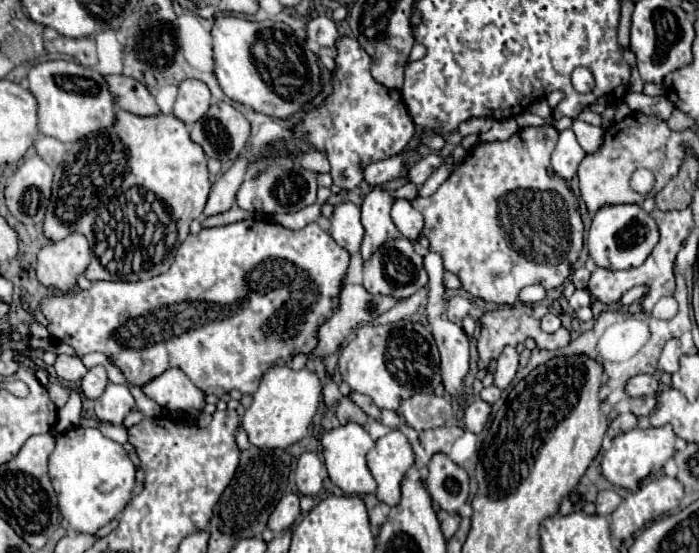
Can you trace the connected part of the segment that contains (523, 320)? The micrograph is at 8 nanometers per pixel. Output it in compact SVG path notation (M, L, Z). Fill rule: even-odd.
M528 303L504 307L504 309L496 309L496 311L486 311L480 317L480 325L482 325L482 333L478 339L478 353L480 353L478 367L480 369L484 369L492 359L496 359L506 345L516 347L518 343L526 341L528 337L532 337L538 343L538 347L542 347L542 349L560 349L560 347L568 345L568 341L570 341L570 331L564 327L560 327L556 333L544 333L540 329L540 321L532 315L532 305L528 305Z

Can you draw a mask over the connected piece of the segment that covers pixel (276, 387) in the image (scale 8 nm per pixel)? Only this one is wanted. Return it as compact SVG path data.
M286 365L270 367L260 381L260 387L254 395L254 403L246 409L242 417L242 427L248 433L248 439L256 447L266 449L286 449L288 445L300 441L318 409L322 397L322 385L316 373L302 369L294 371Z

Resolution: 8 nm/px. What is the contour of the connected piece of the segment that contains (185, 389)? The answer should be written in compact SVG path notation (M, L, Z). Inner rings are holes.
M180 369L164 371L164 375L144 385L144 393L168 411L202 411L206 405L206 395Z

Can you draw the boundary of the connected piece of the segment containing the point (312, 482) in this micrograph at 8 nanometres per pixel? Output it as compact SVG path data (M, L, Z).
M302 453L296 467L296 487L302 495L318 495L322 489L322 461L314 453Z

